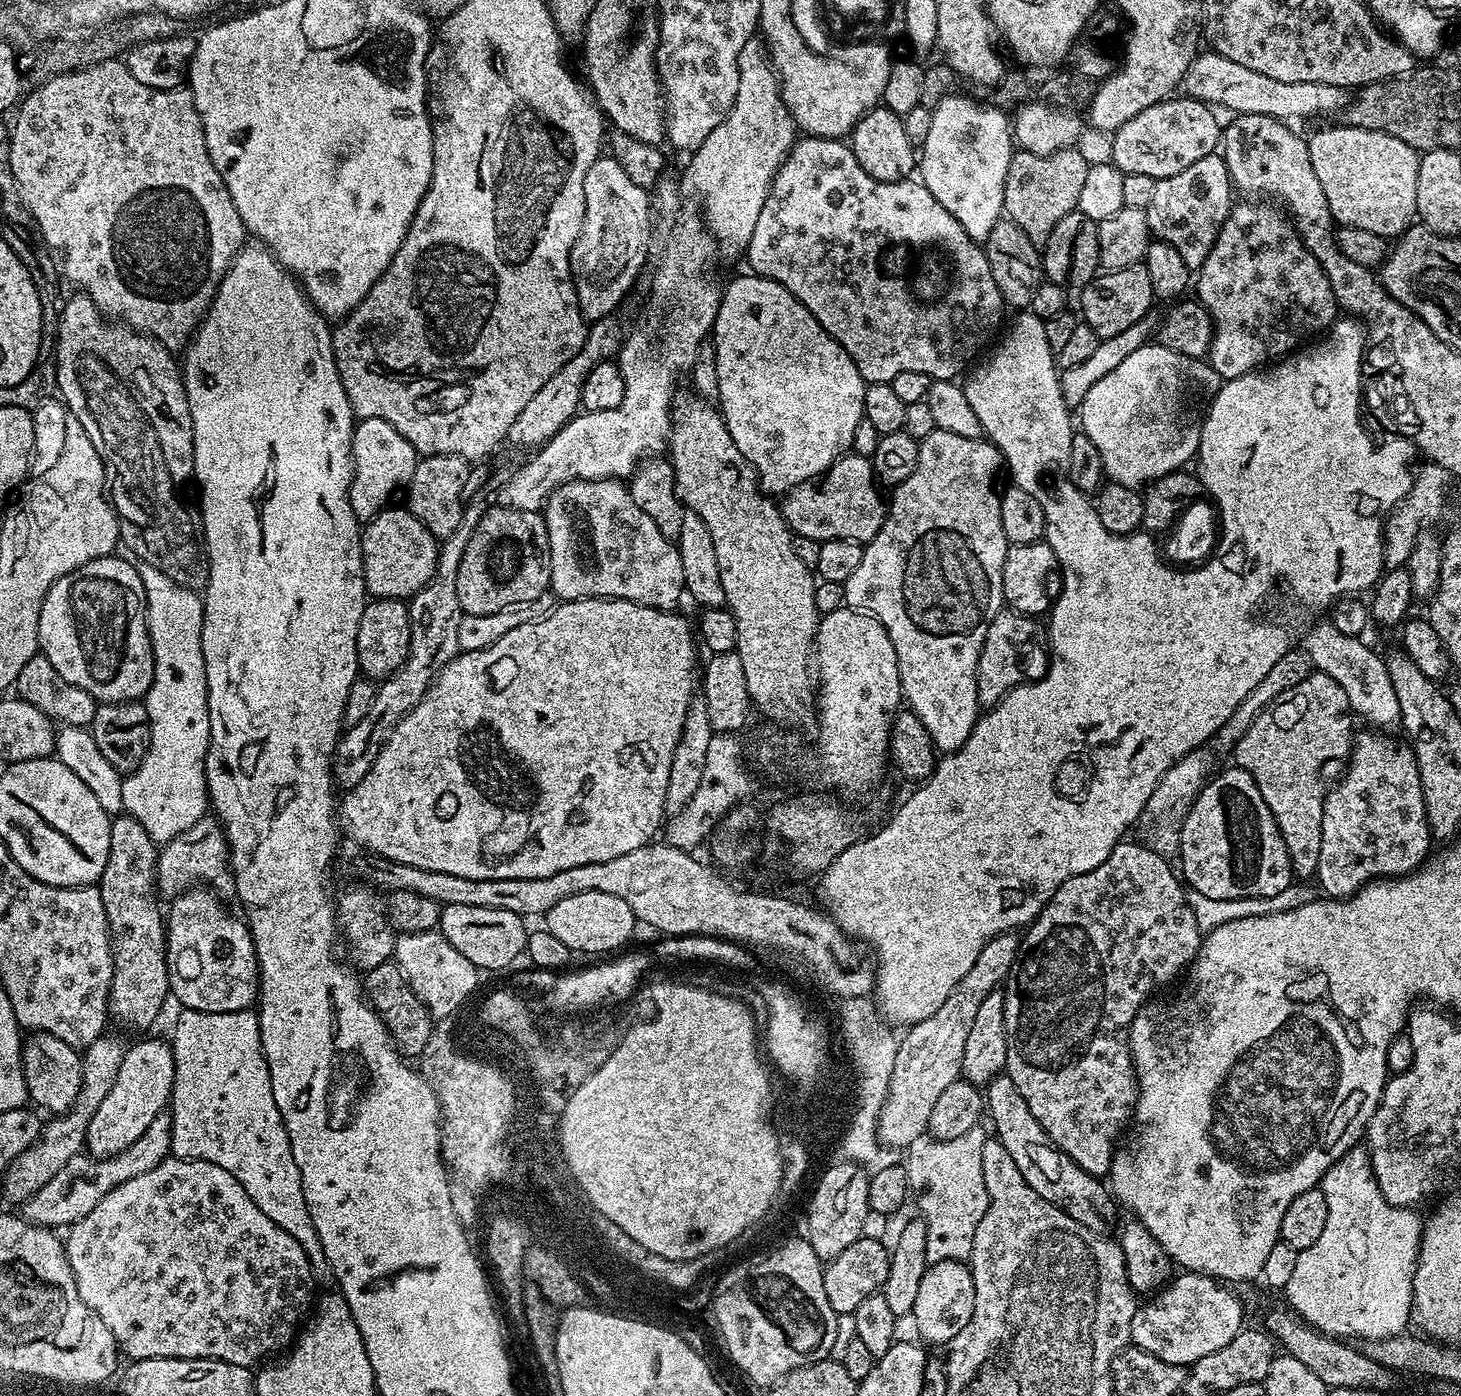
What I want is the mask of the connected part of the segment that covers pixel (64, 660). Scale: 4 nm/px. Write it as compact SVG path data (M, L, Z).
M118 554L103 556L78 566L70 574L58 578L50 586L42 602L38 618L39 651L74 686L82 686L86 694L105 704L117 704L123 700L139 701L147 696L154 678L152 643L148 633L148 614L144 607L144 587L142 578Z

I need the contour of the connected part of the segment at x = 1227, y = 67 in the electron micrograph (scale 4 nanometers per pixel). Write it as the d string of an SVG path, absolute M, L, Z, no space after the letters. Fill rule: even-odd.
M1211 50L1201 51L1186 70L1182 92L1185 97L1203 100L1209 106L1221 104L1232 114L1266 114L1285 122L1291 121L1291 116L1304 120L1307 116L1328 116L1331 112L1340 114L1350 103L1349 89L1318 82L1278 82L1266 78L1266 74L1258 74L1258 70L1238 66L1238 62L1230 62L1230 58Z

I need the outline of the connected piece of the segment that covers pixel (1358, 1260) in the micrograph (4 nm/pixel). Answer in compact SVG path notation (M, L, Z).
M1357 1146L1344 1152L1342 1158L1338 1158L1338 1162L1334 1162L1334 1166L1330 1166L1330 1170L1326 1170L1323 1180L1318 1185L1321 1192L1326 1198L1326 1227L1322 1229L1322 1235L1318 1237L1318 1242L1314 1242L1314 1246L1310 1246L1306 1250L1296 1253L1298 1262L1294 1265L1294 1275L1290 1277L1290 1282L1286 1289L1288 1295L1287 1303L1293 1312L1300 1316L1305 1324L1310 1324L1320 1332L1324 1332L1327 1336L1337 1338L1352 1338L1348 1336L1357 1336L1360 1340L1384 1340L1387 1336L1399 1337L1405 1331L1403 1329L1408 1324L1408 1315L1414 1312L1414 1274L1416 1273L1416 1259L1420 1253L1420 1234L1422 1231L1422 1216L1416 1213L1412 1208L1399 1208L1390 1202L1386 1202L1386 1198L1382 1194L1382 1190L1378 1190L1378 1182L1374 1178L1374 1170L1372 1169L1372 1159L1368 1153L1367 1147Z

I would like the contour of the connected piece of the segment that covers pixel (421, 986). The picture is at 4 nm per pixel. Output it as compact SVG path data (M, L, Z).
M439 930L406 932L396 937L395 963L399 964L408 984L428 1007L433 1018L455 1017L455 1012L467 1002L476 988L478 969L464 957Z

